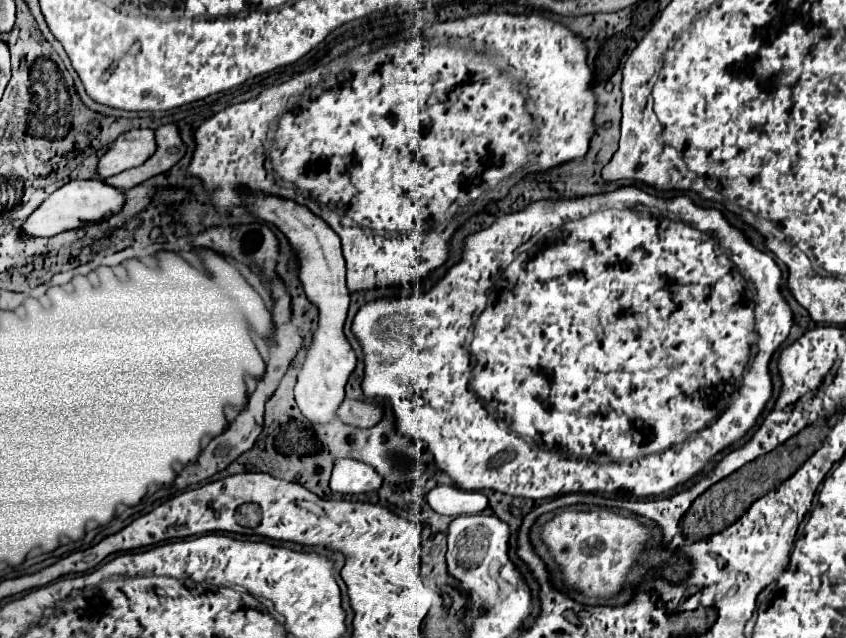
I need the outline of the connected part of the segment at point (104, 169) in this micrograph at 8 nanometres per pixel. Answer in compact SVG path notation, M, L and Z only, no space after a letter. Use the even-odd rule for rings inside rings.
M129 130L119 136L99 160L99 178L105 180L123 170L141 166L155 154L155 130Z

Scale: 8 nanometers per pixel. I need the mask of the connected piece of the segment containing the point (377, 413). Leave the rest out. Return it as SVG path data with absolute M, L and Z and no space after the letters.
M345 400L345 402L341 402L341 406L337 410L337 416L339 416L341 422L345 422L349 426L371 428L381 420L383 408L379 404L371 404L371 402Z

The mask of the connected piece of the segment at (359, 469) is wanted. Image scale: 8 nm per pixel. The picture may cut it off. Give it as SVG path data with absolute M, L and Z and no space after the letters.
M353 458L335 460L331 474L331 490L339 494L361 494L379 490L383 478L375 468Z

